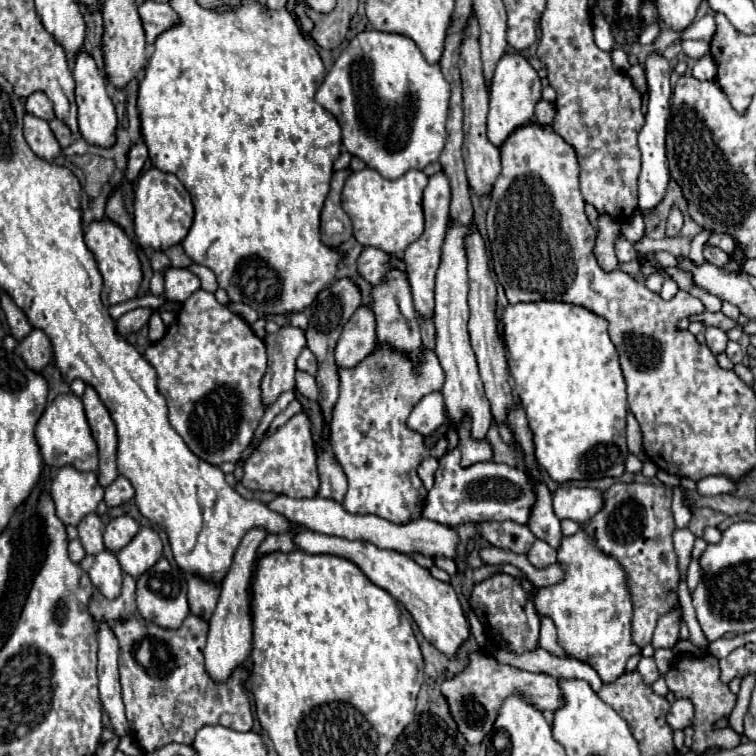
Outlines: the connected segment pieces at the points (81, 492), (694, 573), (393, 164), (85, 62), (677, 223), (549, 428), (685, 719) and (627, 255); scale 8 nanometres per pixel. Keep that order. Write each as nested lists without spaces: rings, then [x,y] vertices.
[[[65,466],[51,484],[51,498],[59,520],[65,526],[77,526],[87,514],[97,512],[103,488],[97,484],[97,472],[79,472],[73,466]]]
[[[693,560],[689,564],[689,570],[687,570],[687,586],[689,586],[689,592],[695,590],[695,586],[697,586],[699,580],[701,580],[701,568],[699,568],[697,560]]]
[[[371,30],[371,32],[361,32],[361,34],[357,34],[357,36],[349,42],[349,46],[341,52],[341,56],[337,58],[337,62],[333,64],[333,68],[331,68],[329,74],[325,76],[323,84],[319,86],[319,90],[317,90],[317,94],[315,94],[315,100],[317,100],[323,108],[327,108],[327,110],[335,116],[335,120],[339,122],[341,132],[343,132],[343,146],[345,146],[345,150],[347,150],[349,154],[361,158],[369,168],[377,170],[383,178],[395,180],[395,178],[401,178],[405,172],[409,172],[409,170],[413,170],[413,168],[415,168],[415,170],[423,170],[427,164],[433,164],[433,162],[439,160],[439,154],[441,154],[443,144],[445,144],[445,138],[447,138],[445,122],[447,122],[447,110],[449,110],[449,96],[451,96],[451,90],[449,90],[449,84],[445,82],[445,78],[443,78],[443,74],[441,74],[439,64],[429,64],[429,62],[423,58],[421,50],[417,48],[417,44],[415,44],[411,38],[401,36],[401,34],[387,34],[387,32]]]
[[[81,52],[73,64],[73,78],[77,84],[77,106],[79,106],[79,132],[83,136],[83,140],[87,140],[89,144],[99,144],[103,148],[107,148],[107,144],[111,144],[111,140],[115,140],[115,124],[117,124],[117,116],[115,116],[115,106],[107,94],[107,84],[103,74],[97,70],[93,58],[87,52]]]
[[[673,206],[669,212],[669,218],[667,218],[667,236],[671,236],[671,238],[677,236],[681,226],[683,226],[683,214],[677,206]]]
[[[547,300],[509,304],[503,310],[501,322],[509,352],[509,370],[533,434],[537,464],[543,466],[551,480],[559,484],[567,480],[621,476],[625,472],[625,458],[629,456],[625,444],[627,394],[617,350],[607,334],[607,322],[587,308]]]
[[[685,698],[675,700],[669,714],[667,714],[667,724],[671,730],[685,730],[693,720],[693,704]]]
[[[619,236],[615,240],[615,254],[617,254],[619,262],[629,262],[629,260],[633,260],[633,258],[639,256],[639,252],[633,248],[633,244],[627,242],[623,236]]]

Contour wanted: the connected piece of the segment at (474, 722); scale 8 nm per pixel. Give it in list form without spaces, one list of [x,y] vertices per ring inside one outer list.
[[[485,650],[471,652],[467,666],[453,678],[445,678],[441,682],[441,692],[451,708],[451,716],[457,722],[459,734],[471,746],[481,744],[487,732],[491,732],[495,716],[499,714],[499,708],[507,696],[523,696],[529,704],[535,704],[535,708],[539,708],[541,712],[557,710],[563,704],[557,680],[553,676],[533,674],[507,664],[499,664],[493,656],[487,656]]]

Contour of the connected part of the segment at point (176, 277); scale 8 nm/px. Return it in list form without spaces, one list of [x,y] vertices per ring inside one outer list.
[[[167,268],[165,270],[165,296],[173,302],[183,302],[199,290],[199,278],[185,268]]]

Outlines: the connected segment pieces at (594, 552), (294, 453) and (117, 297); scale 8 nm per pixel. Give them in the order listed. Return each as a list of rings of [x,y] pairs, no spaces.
[[[581,526],[573,536],[563,538],[557,552],[557,564],[565,572],[563,580],[559,584],[539,588],[535,594],[535,606],[555,622],[557,640],[563,650],[593,666],[601,680],[611,684],[623,674],[625,662],[633,654],[641,652],[641,648],[632,642],[633,602],[629,598],[623,566],[613,556],[607,556],[597,548],[595,538],[587,534],[585,526]]]
[[[295,414],[285,426],[281,426],[275,434],[265,438],[261,446],[251,454],[243,466],[241,484],[249,490],[263,490],[285,494],[291,498],[313,498],[319,490],[317,478],[317,452],[315,442],[311,438],[311,424],[307,414]]]
[[[109,218],[95,220],[89,224],[89,228],[85,232],[85,244],[93,252],[97,268],[103,276],[103,292],[101,292],[103,304],[111,306],[111,304],[121,304],[121,302],[135,298],[139,292],[141,280],[143,280],[143,270],[141,270],[139,256],[131,244],[131,240],[123,232],[123,228]]]

